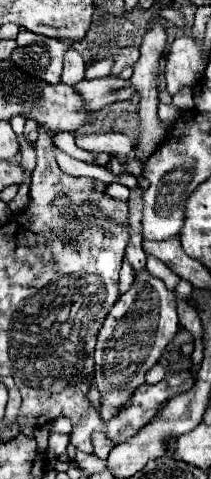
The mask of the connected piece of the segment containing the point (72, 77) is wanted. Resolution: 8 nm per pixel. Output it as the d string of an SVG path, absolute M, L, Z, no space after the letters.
M69 48L65 54L65 68L63 68L61 82L65 82L67 86L75 86L77 82L83 80L83 72L85 72L85 62L83 62L81 54L75 52L73 48Z

